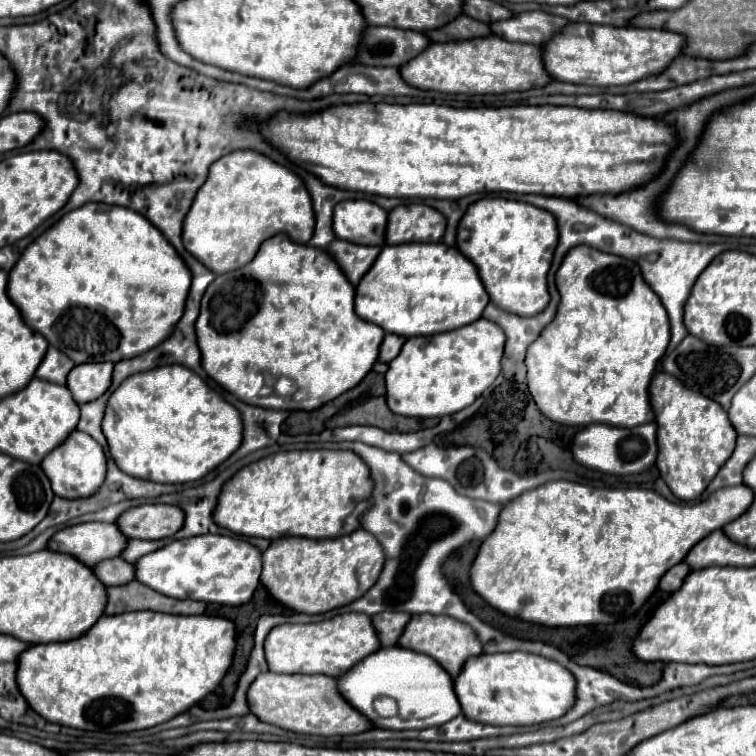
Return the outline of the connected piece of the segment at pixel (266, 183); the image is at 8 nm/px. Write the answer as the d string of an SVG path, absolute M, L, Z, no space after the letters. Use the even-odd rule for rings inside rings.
M237 150L229 156L219 158L211 166L209 178L197 192L193 206L189 208L183 220L183 246L187 252L199 258L199 262L207 266L211 272L225 274L249 264L257 254L261 242L279 232L287 234L293 242L299 244L307 244L313 236L313 208L303 182L289 168L275 164L257 152Z

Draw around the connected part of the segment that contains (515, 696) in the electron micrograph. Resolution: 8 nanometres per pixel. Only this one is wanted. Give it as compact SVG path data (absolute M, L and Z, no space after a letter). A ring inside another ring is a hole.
M501 652L469 658L455 678L455 694L463 716L491 726L533 726L561 718L573 706L575 678L561 664L529 654Z

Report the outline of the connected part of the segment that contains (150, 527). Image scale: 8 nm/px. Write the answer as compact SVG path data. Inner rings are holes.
M143 504L125 510L117 518L117 528L125 532L127 538L139 540L159 540L173 536L183 522L179 506L171 504Z

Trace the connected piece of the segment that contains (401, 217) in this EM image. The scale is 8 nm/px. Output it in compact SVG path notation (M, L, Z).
M401 204L389 212L385 244L439 242L445 218L427 204Z

